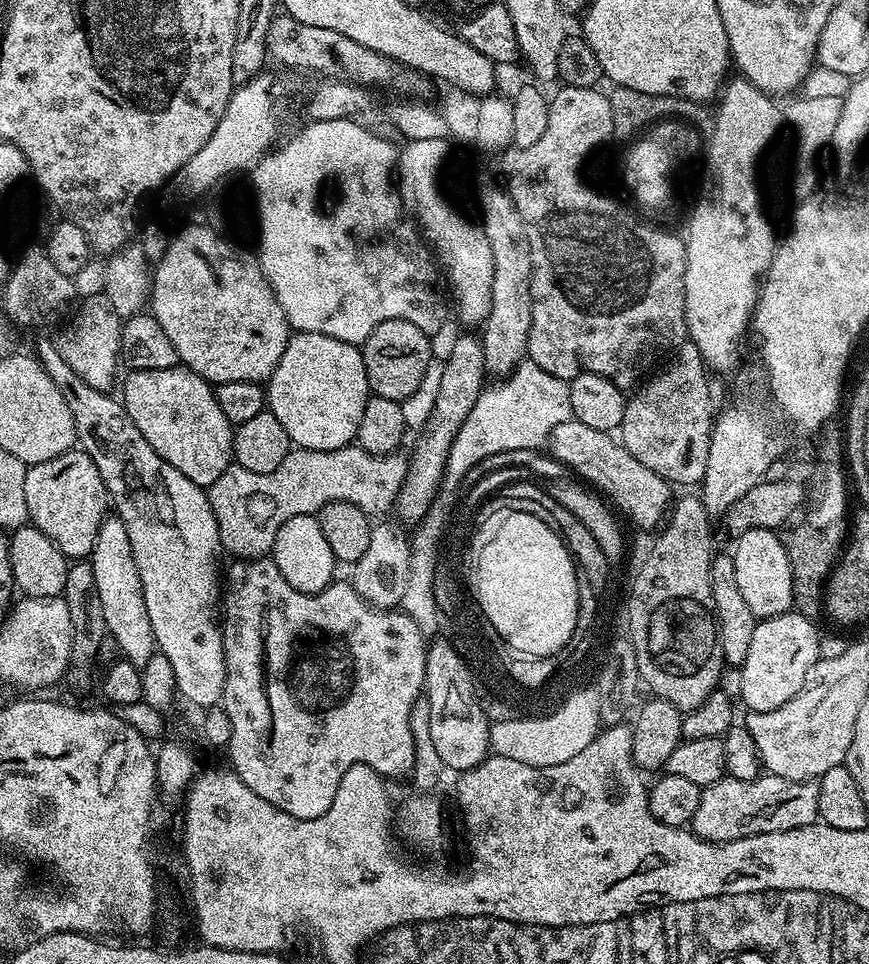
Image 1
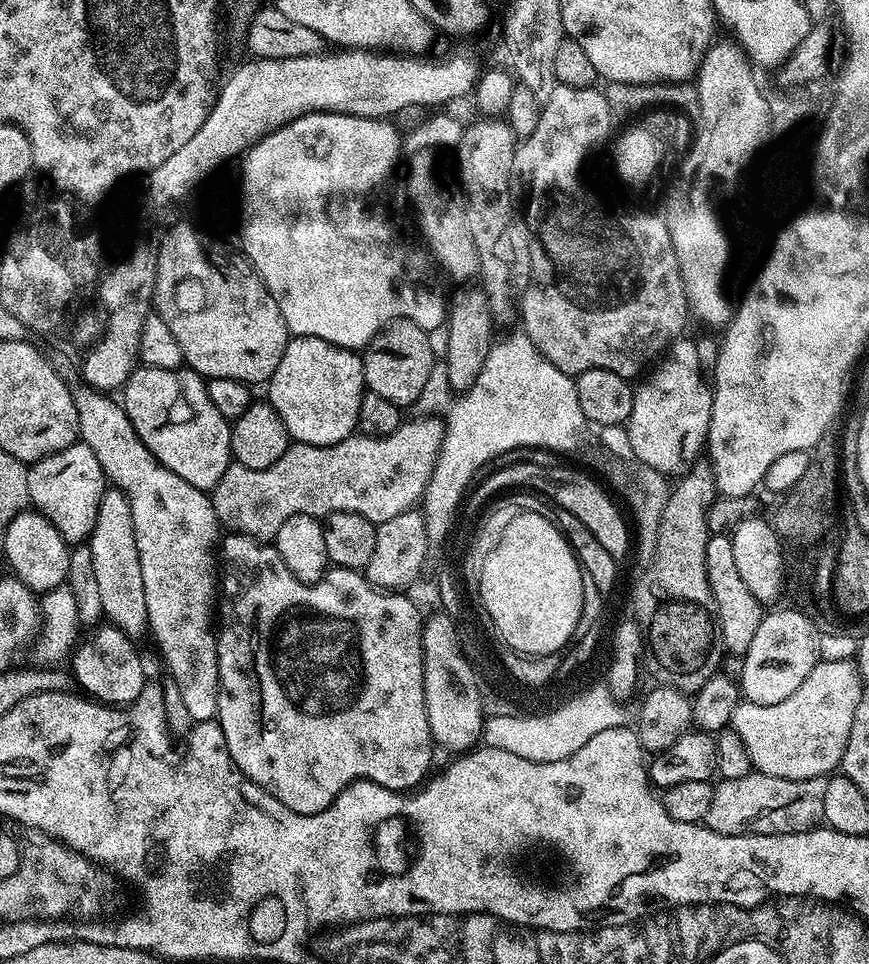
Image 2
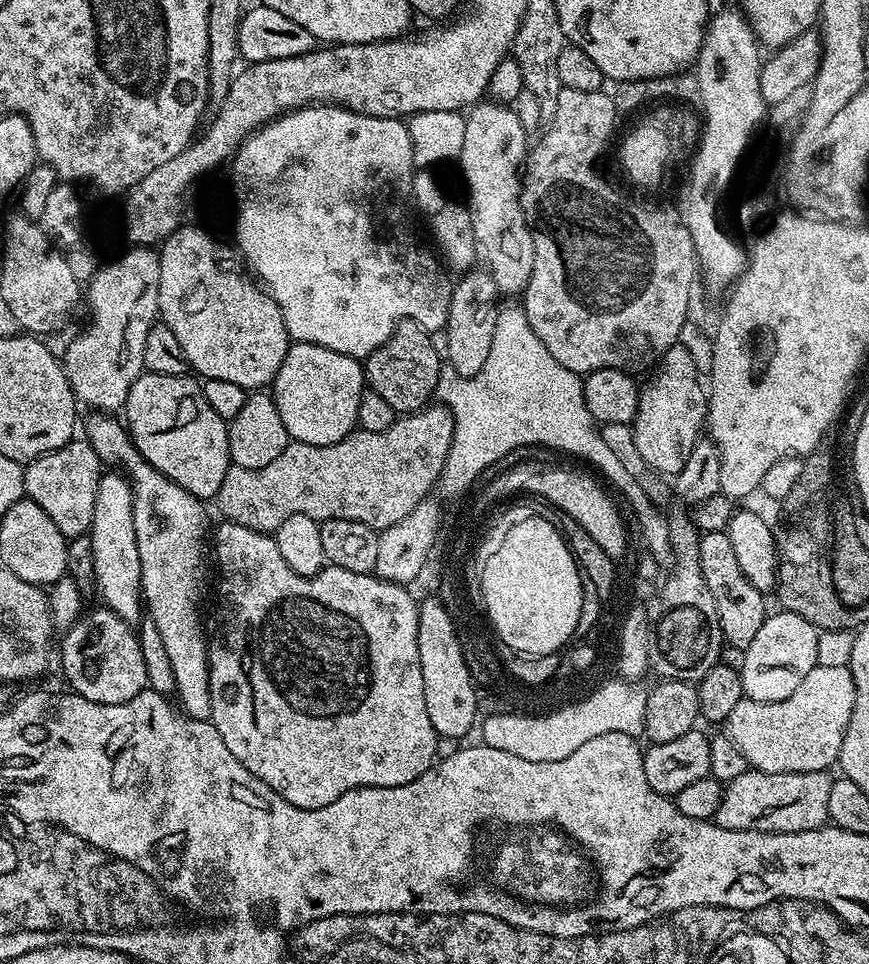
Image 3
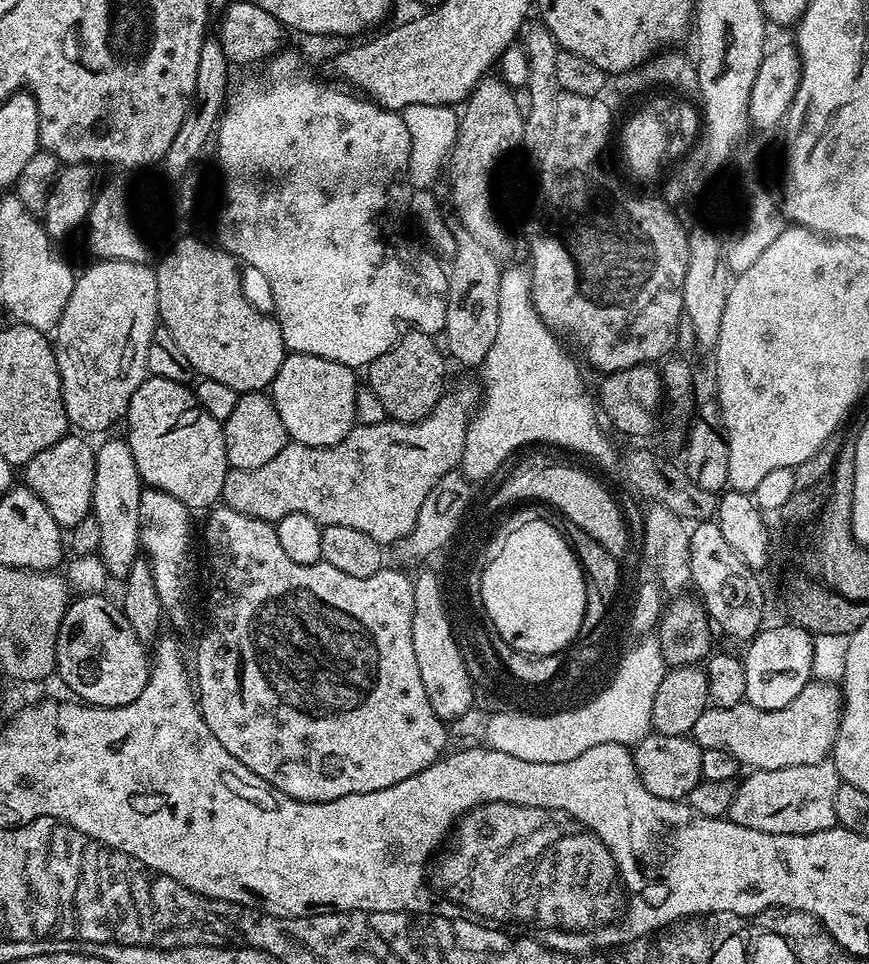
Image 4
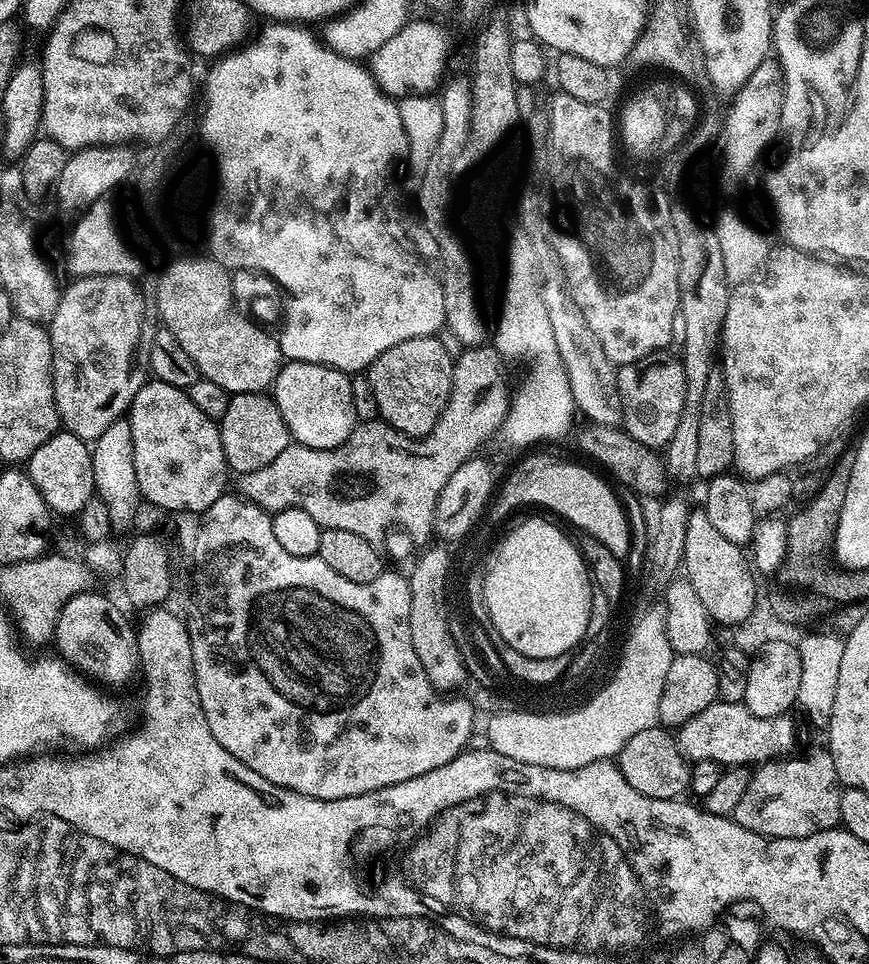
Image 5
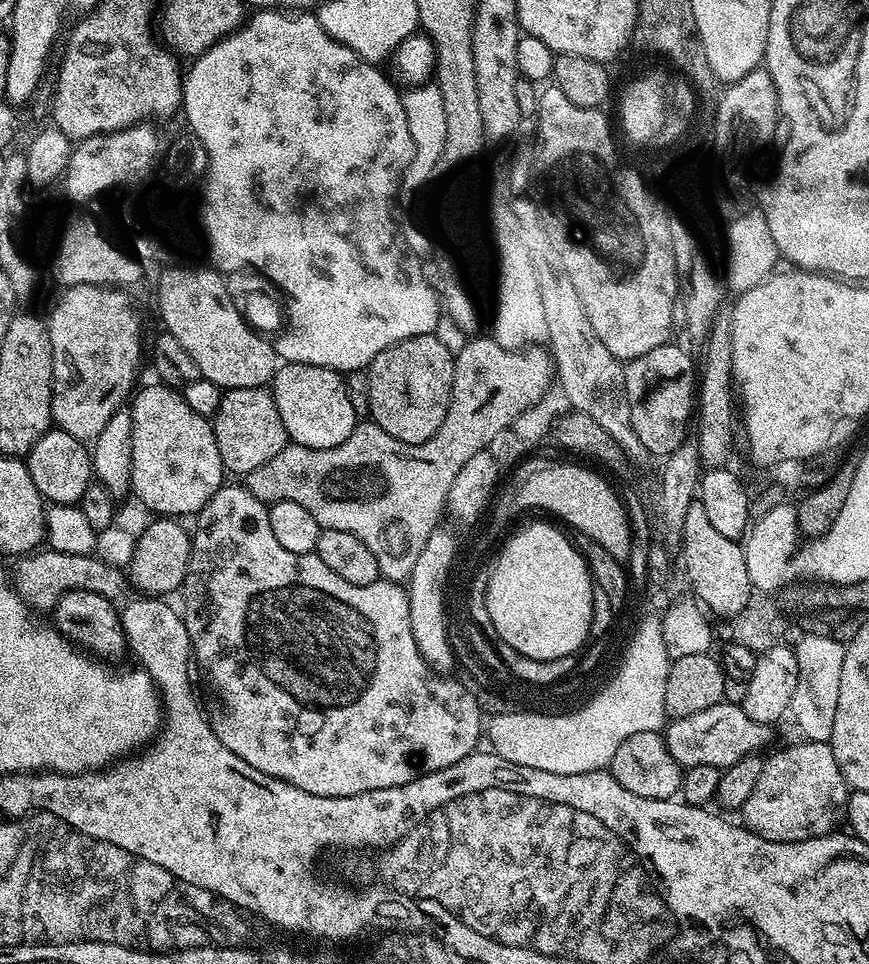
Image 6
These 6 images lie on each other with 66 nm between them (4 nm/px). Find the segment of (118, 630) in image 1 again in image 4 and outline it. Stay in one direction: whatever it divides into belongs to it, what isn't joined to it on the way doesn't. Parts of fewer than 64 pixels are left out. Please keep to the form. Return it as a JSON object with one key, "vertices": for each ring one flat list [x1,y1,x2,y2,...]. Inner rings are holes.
{"vertices":[[127,439,108,440,96,448,94,462,94,498,91,515,96,517,102,533,99,556,106,566,109,577,127,576,130,566,141,555,140,547,140,503,142,481,138,466,134,466,134,454]]}

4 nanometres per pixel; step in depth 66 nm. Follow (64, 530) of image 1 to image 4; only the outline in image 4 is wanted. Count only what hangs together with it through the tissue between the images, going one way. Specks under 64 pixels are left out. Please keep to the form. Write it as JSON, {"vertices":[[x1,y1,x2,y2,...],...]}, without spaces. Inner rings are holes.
{"vertices":[[80,434,66,435,54,442,54,446,46,446,42,454,34,454,34,458,30,458,30,462,22,468,23,483,31,492,38,494,38,498,42,498,54,522,58,522,64,530,78,526,78,522,82,522,82,518,90,515,92,510,96,448,83,439,87,440]]}

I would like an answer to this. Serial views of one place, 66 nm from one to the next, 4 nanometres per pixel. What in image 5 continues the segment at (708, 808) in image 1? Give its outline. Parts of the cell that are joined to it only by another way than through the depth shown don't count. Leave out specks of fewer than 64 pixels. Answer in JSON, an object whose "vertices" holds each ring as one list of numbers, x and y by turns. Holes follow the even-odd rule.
{"vertices":[[827,750,795,756,767,761,749,775,746,794,742,794,731,815,738,826,766,837,806,838,840,824,842,785,834,770,834,758]]}

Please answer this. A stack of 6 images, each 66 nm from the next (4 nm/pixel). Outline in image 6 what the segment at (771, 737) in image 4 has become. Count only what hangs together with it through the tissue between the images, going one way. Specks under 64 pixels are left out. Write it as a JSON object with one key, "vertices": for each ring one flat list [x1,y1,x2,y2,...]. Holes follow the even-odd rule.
{"vertices":[[725,702,710,706,710,710,690,714,690,718,672,720,663,738,670,754,674,754,676,761,684,768,705,764,723,770,737,764,744,756,759,753,759,748,767,746,772,731,769,725,754,722,754,718,747,716,739,703]]}

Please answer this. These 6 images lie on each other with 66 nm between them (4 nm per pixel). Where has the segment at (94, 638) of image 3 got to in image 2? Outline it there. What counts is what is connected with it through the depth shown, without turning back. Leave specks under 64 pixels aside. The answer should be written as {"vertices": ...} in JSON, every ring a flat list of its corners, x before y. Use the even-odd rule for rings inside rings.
{"vertices":[[111,626,97,627,89,636,92,637,85,644,83,641,70,656,70,671,76,676,81,689,102,704,109,706,133,704,146,686,144,660,140,657,139,650,132,645,135,644,133,637]]}

